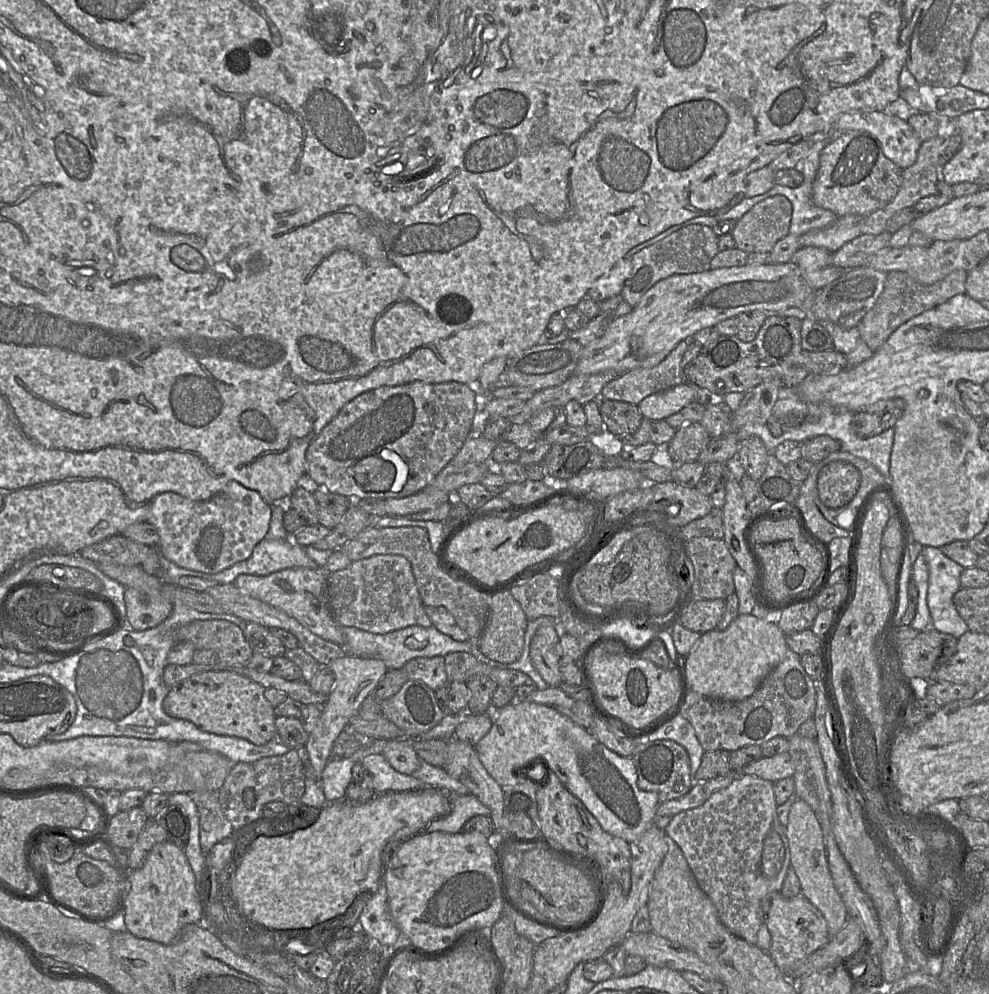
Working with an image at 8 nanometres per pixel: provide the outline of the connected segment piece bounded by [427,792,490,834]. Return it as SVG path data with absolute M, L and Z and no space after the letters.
M450 792L448 797L453 804L452 813L445 818L431 823L427 828L428 834L436 831L451 834L458 833L463 825L472 817L490 815L490 810L472 794L459 796Z

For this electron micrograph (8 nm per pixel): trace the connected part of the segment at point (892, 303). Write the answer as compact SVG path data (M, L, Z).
M955 270L942 280L930 285L917 282L903 271L891 271L887 274L884 289L874 306L859 321L857 328L862 340L876 352L888 337L902 324L924 311L935 308L958 294L965 293L968 272Z

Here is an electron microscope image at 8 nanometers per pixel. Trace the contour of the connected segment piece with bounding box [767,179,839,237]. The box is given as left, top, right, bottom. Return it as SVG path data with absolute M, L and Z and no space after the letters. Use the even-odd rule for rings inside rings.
M812 179L810 184L806 184L803 180L799 187L787 187L779 184L775 184L767 194L767 197L781 194L789 199L792 204L792 216L789 228L789 234L795 235L797 237L802 236L812 230L822 229L832 225L839 218L835 213L830 210L816 206L812 201L812 186L814 179Z

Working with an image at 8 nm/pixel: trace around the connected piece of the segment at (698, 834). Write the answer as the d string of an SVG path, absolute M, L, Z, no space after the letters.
M739 774L726 788L714 792L701 806L682 811L671 818L665 834L683 852L702 891L714 904L721 923L734 935L756 945L761 926L761 901L772 892L780 892L790 867L789 843L780 823L773 784L756 776Z

